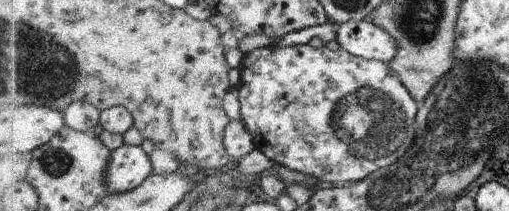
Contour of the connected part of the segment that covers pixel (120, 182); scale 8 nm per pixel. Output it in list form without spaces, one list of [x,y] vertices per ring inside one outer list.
[[[124,144],[111,157],[106,183],[110,194],[126,193],[142,186],[154,171],[152,155],[142,146]]]

